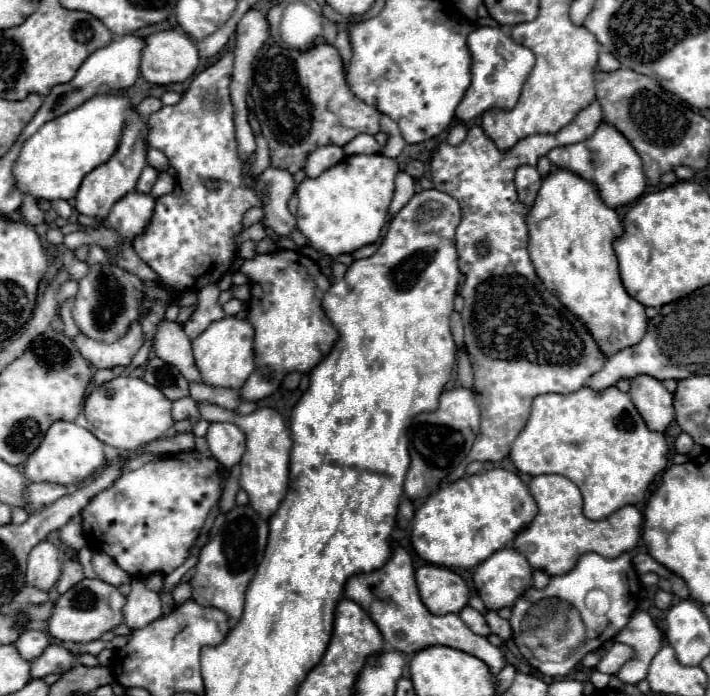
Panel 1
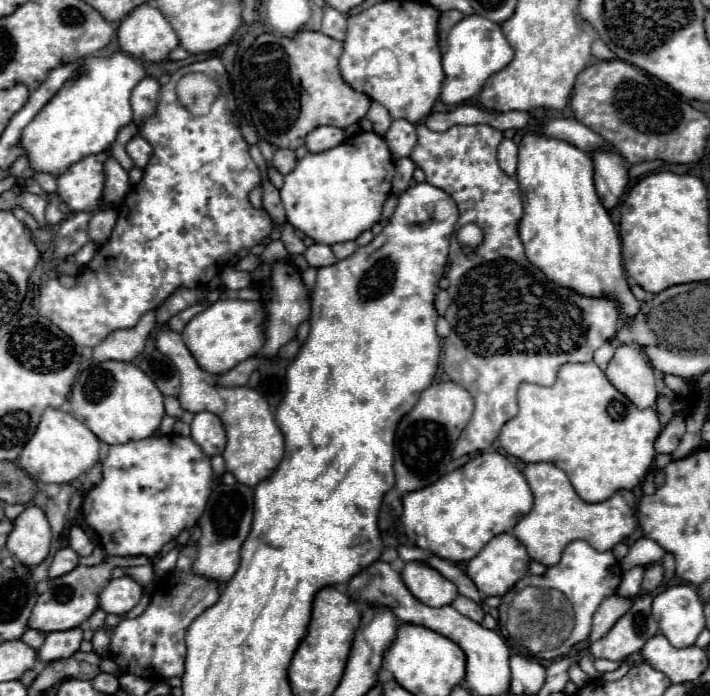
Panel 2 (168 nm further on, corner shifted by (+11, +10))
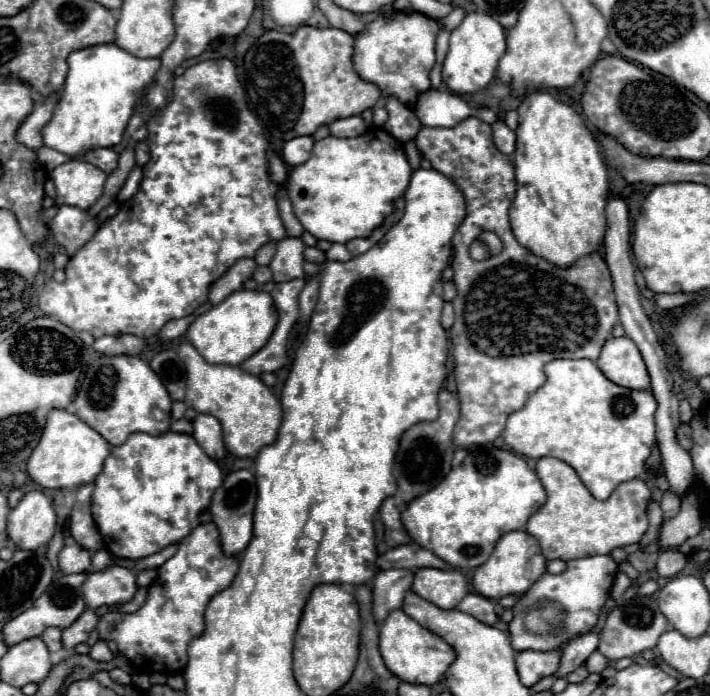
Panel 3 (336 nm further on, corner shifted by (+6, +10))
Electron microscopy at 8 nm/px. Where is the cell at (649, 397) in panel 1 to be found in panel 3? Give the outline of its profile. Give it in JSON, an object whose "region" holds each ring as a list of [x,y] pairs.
{"region":[[[611,338],[605,342],[601,356],[597,360],[597,366],[601,372],[613,380],[615,384],[621,384],[623,388],[637,388],[651,392],[649,384],[649,372],[641,358],[639,348],[629,338]]]}

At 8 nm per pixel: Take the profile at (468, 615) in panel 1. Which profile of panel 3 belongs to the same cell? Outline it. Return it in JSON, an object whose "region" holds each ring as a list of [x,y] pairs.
{"region":[[[477,592],[467,594],[457,608],[459,608],[461,612],[465,612],[465,614],[475,616],[477,620],[481,620],[481,622],[485,622],[485,624],[489,624],[489,626],[493,626],[493,624],[497,622],[497,614],[495,614],[493,602],[491,602],[489,598],[485,598],[485,596],[477,594]]]}

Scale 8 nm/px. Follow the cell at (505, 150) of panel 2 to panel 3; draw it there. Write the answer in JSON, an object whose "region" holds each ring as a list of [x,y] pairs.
{"region":[[[497,120],[493,124],[493,140],[503,154],[511,156],[515,152],[515,132],[511,132],[503,120]]]}

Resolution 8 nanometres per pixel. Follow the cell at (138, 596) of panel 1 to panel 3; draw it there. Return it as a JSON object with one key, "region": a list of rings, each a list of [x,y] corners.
{"region":[[[111,566],[103,572],[91,572],[83,584],[83,596],[87,606],[101,608],[131,602],[137,592],[135,574],[121,566]]]}

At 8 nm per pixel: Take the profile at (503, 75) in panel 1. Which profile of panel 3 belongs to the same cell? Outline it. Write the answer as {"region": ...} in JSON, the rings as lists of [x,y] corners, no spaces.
{"region":[[[485,12],[467,14],[465,20],[451,32],[449,52],[443,60],[443,82],[447,90],[455,94],[473,94],[483,90],[493,80],[505,48],[505,30],[497,24],[497,20]]]}

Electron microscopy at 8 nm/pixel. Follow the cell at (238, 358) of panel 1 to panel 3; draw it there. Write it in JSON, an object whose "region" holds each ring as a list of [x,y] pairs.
{"region":[[[237,290],[229,294],[221,304],[213,306],[209,312],[197,316],[197,320],[187,330],[187,340],[201,352],[201,356],[211,364],[239,366],[253,352],[261,350],[277,326],[277,312],[273,308],[273,298],[259,290]]]}

